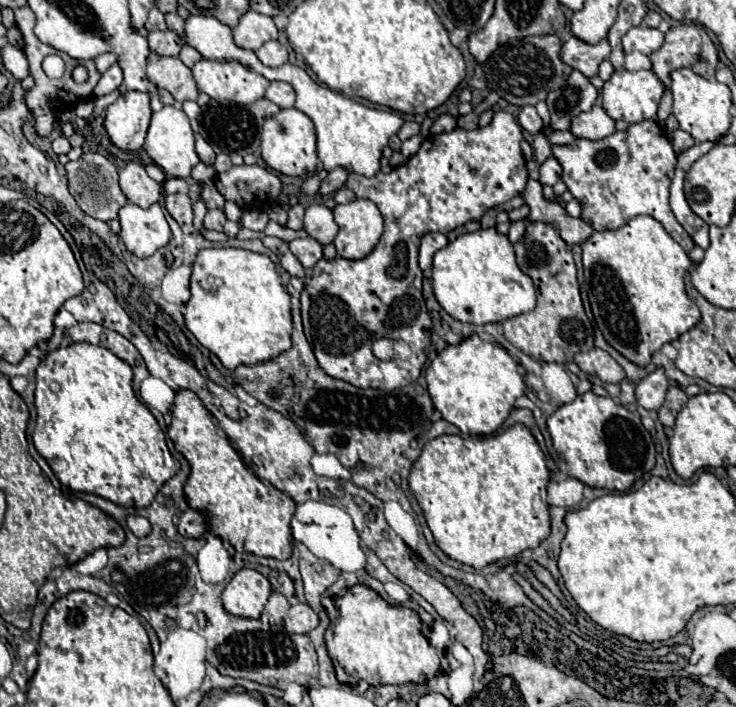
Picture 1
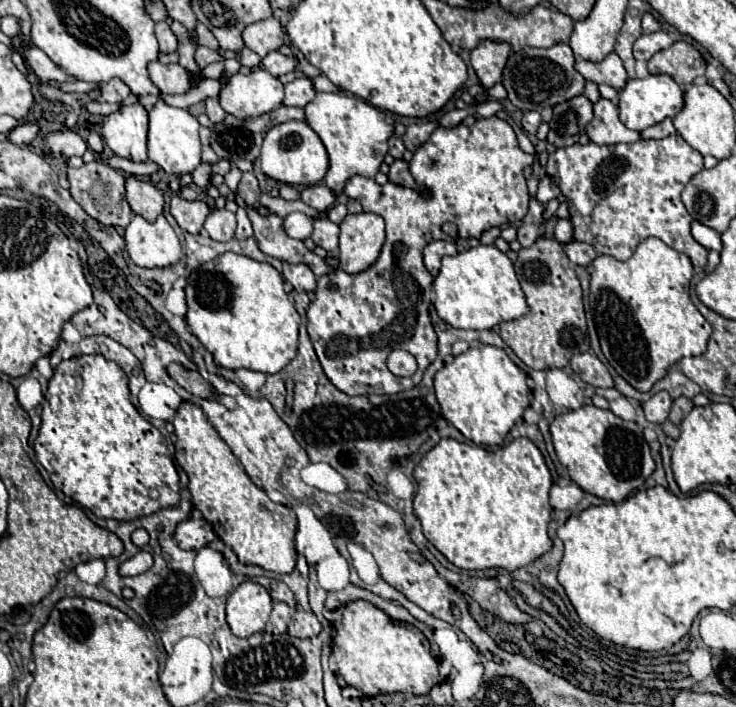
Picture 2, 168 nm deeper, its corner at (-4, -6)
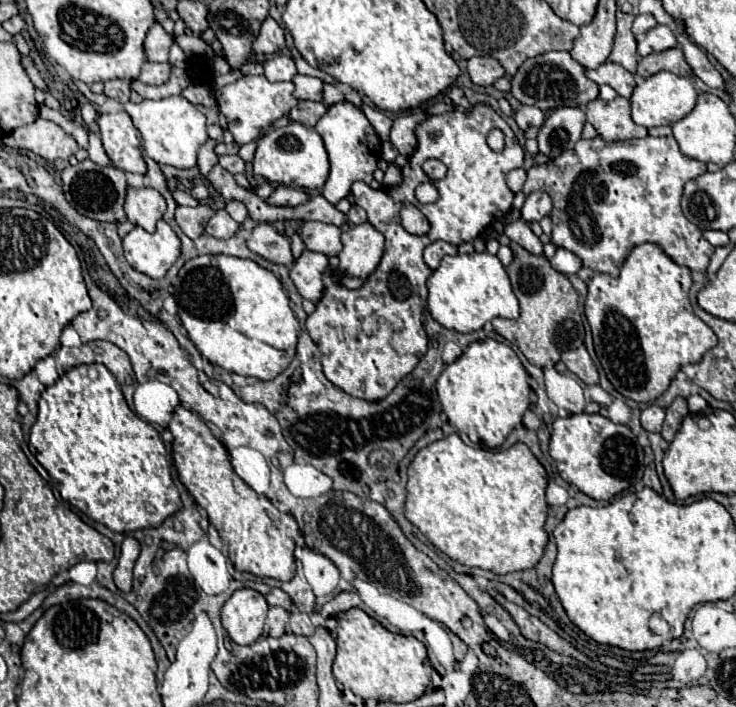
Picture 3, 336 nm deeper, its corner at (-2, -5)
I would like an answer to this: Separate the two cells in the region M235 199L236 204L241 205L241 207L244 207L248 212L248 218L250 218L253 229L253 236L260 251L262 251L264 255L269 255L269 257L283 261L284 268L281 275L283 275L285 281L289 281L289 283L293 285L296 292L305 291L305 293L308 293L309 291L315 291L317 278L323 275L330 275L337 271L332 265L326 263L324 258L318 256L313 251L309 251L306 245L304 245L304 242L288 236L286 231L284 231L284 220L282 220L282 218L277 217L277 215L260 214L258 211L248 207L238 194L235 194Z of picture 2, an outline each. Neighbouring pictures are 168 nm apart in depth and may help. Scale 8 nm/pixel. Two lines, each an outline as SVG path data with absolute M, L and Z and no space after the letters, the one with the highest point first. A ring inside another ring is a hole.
M235 194L235 202L244 207L250 218L253 236L264 255L279 259L279 261L292 264L304 263L314 272L316 278L330 275L337 271L325 259L313 251L309 251L304 242L293 239L284 231L284 220L277 215L262 215L258 211L248 207L246 203Z
M283 263L284 268L281 275L283 275L285 281L289 281L293 285L296 292L305 291L305 293L308 293L309 291L315 291L317 278L308 265L304 265L304 263Z

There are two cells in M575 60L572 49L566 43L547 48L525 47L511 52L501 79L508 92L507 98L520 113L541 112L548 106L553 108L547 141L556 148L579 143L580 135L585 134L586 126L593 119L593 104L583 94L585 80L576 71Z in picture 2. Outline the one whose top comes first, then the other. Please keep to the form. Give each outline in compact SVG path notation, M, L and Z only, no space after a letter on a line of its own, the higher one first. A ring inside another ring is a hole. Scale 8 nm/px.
M557 43L553 47L525 47L511 52L504 68L501 83L508 92L507 98L520 113L526 111L541 112L544 107L552 107L583 95L585 80L576 71L575 57L569 44Z
M583 94L555 105L553 110L548 143L556 148L579 143L580 135L585 134L586 126L593 119L593 104Z

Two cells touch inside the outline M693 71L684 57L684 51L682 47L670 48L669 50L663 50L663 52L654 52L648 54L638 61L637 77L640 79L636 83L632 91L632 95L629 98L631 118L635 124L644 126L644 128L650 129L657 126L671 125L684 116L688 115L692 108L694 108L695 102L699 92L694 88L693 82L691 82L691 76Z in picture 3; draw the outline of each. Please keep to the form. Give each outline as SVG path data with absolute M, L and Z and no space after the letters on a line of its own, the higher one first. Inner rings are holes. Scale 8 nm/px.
M682 47L670 48L663 52L648 54L638 61L637 77L639 79L649 78L658 72L668 71L677 76L691 77L693 71L684 57Z
M668 71L658 72L649 78L638 80L629 98L633 122L647 129L678 122L694 108L699 94L694 87L691 77L677 76Z

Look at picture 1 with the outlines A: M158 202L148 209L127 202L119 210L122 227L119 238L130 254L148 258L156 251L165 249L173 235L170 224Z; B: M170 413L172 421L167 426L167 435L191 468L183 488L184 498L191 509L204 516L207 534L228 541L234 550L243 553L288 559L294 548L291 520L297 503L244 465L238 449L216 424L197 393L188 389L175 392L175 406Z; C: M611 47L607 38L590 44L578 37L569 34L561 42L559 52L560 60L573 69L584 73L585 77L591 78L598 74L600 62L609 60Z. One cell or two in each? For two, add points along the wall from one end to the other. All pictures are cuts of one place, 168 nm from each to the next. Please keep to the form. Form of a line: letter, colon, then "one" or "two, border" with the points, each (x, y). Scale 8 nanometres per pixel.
A: one
B: one
C: one

